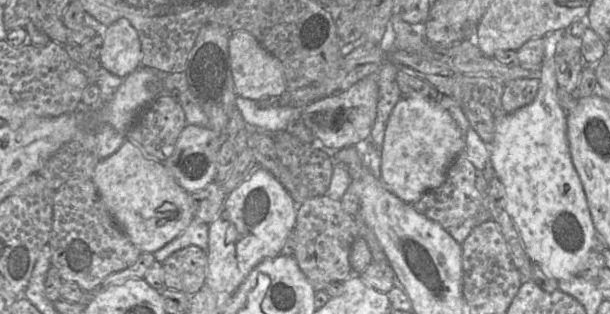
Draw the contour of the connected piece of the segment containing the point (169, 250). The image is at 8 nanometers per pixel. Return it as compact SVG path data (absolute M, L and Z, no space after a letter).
M193 219L187 228L171 242L154 252L155 260L163 262L175 251L190 245L195 245L207 252L208 250L209 224Z

